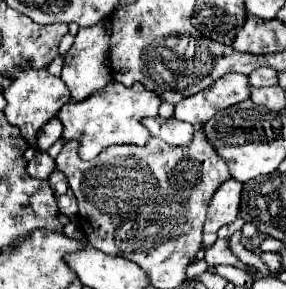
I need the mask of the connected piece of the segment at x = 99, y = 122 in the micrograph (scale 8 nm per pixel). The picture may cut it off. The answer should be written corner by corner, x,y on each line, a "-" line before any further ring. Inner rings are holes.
108,82
100,92
88,96
82,102
68,102
62,106
58,118
64,124
62,140
78,142
78,154
82,160
92,160
100,154
102,148
112,144
138,144
144,146
150,138
148,130
140,124
144,116
156,116
160,108
160,98
154,92
148,92
142,84
126,88
116,82

